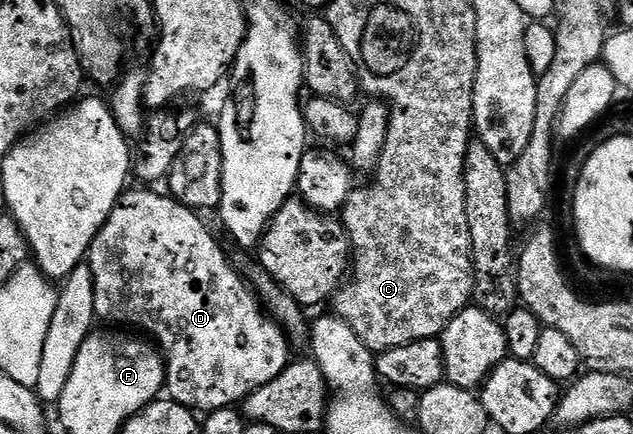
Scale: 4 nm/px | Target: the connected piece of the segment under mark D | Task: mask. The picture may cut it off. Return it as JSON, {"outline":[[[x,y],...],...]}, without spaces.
{"outline":[[[131,187],[124,192],[91,244],[89,264],[93,271],[95,316],[100,322],[116,321],[119,327],[136,325],[144,329],[139,330],[144,334],[152,333],[147,335],[157,342],[167,362],[165,393],[170,400],[192,411],[238,406],[253,391],[265,387],[287,369],[289,338],[278,321],[261,307],[248,282],[235,274],[236,266],[203,226],[199,218],[202,216],[196,210],[182,205],[166,192],[138,188]]]}

